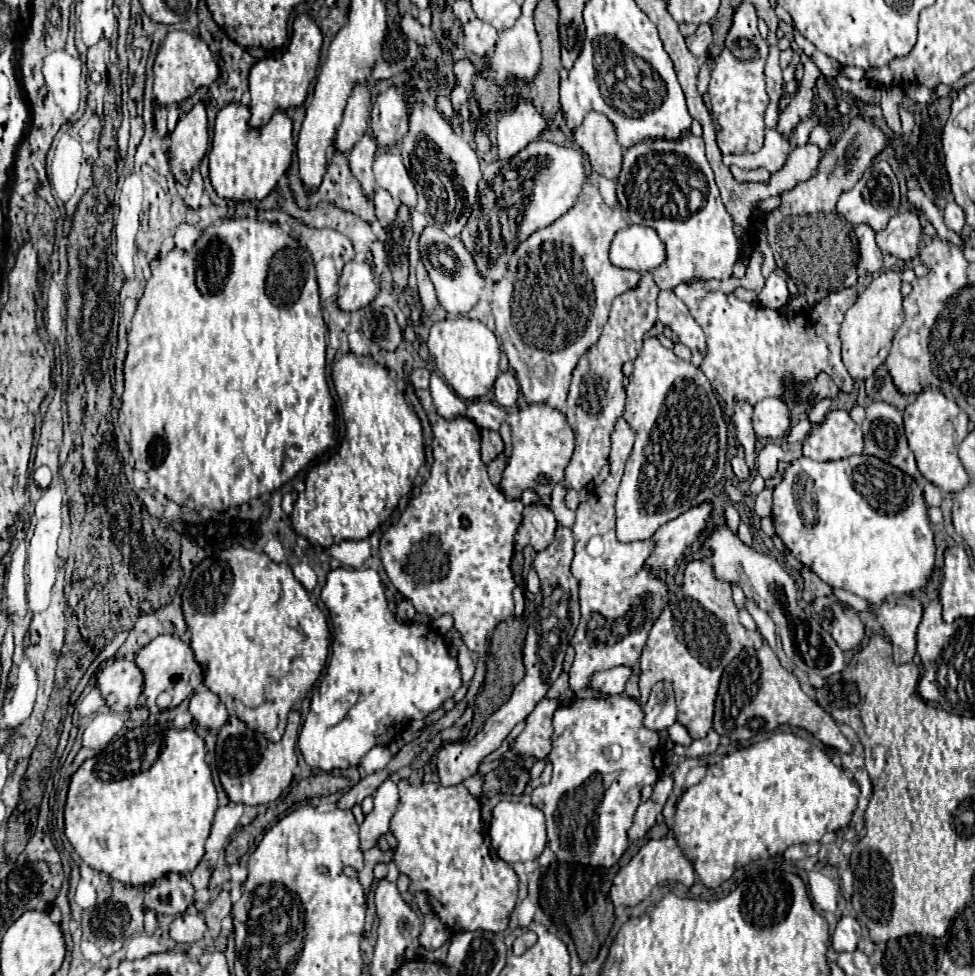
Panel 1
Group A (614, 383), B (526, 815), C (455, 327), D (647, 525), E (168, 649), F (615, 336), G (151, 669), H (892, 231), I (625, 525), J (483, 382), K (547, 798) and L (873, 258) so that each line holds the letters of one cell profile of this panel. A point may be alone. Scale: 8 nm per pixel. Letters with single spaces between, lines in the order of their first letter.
A F
B
C J
D I
E G
H
K
L

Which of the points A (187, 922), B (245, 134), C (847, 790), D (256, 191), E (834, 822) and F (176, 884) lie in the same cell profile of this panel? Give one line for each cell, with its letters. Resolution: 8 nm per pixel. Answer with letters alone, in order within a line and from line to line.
A
B D
C E
F

